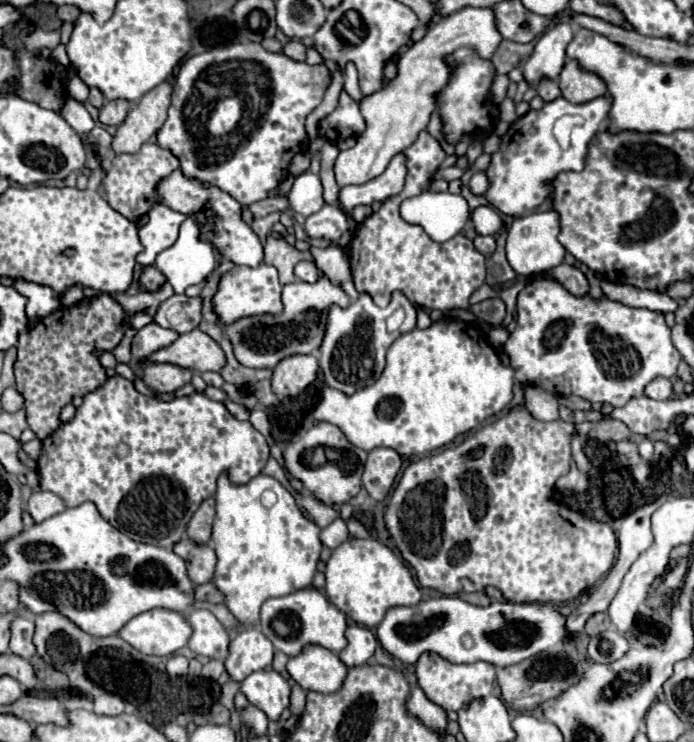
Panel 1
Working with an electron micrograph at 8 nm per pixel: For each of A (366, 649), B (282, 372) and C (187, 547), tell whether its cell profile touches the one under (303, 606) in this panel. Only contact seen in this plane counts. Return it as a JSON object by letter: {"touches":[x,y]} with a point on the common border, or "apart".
{"A":{"touches":[346,638]},"B":"apart","C":"apart"}

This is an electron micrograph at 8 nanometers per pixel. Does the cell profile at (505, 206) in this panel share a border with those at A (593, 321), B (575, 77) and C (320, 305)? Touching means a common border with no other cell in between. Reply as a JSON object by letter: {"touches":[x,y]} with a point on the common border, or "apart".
{"A":"apart","B":{"touches":[584,101]},"C":"apart"}

